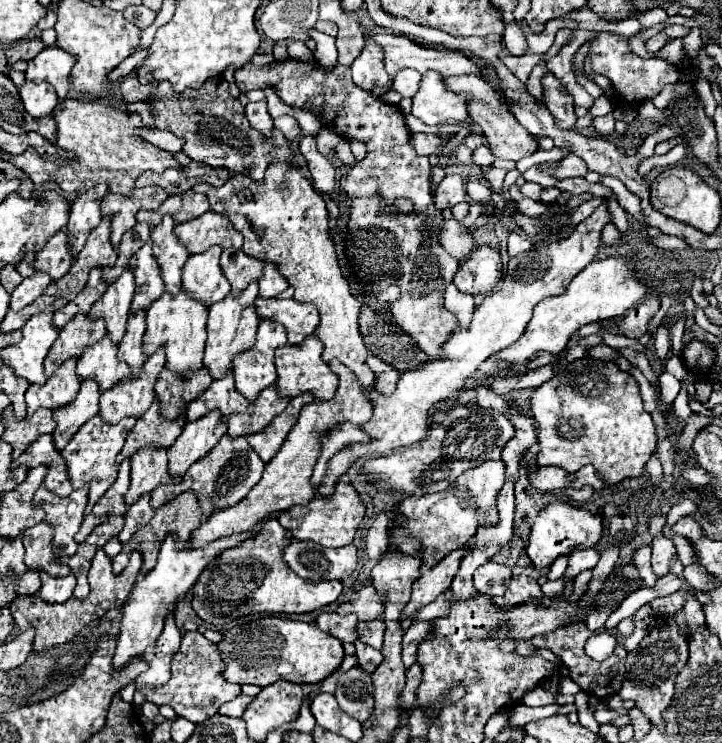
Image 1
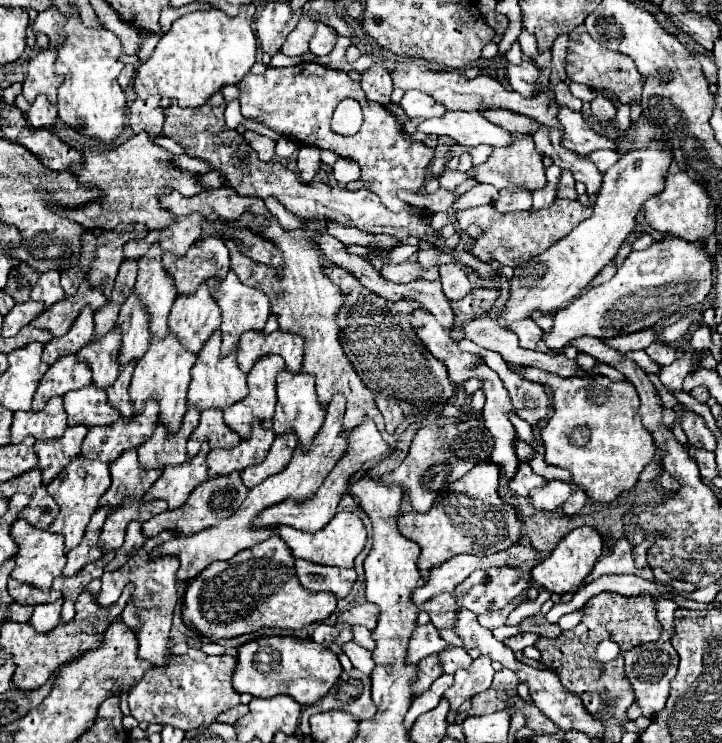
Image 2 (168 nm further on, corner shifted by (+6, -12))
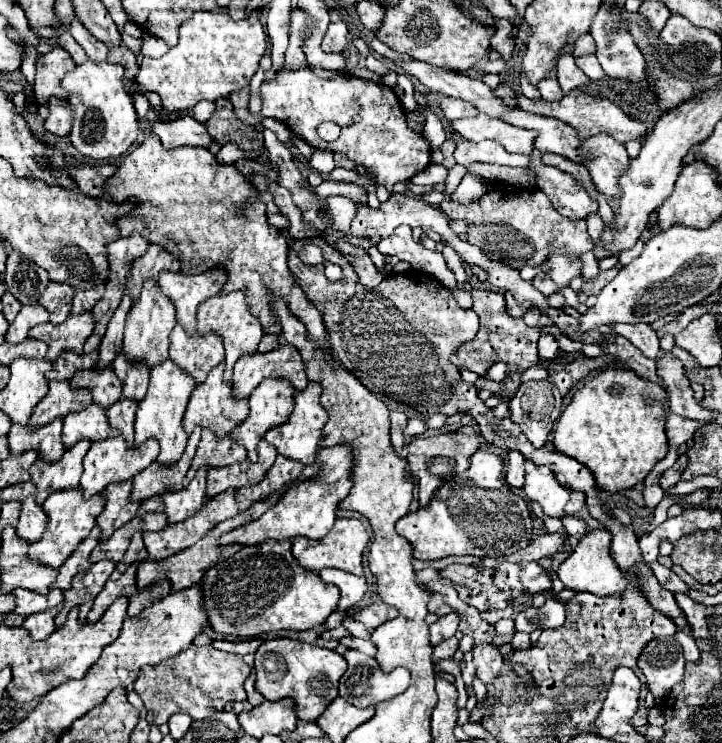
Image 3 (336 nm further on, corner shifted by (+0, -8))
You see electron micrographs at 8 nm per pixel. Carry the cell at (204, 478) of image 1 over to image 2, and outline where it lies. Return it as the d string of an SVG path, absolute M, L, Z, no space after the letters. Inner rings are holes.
M239 474L219 476L215 480L207 480L199 488L195 488L195 492L191 492L191 496L189 496L189 500L187 500L187 504L183 508L177 508L177 510L171 510L171 512L167 510L167 512L147 520L143 524L143 536L145 538L153 538L153 536L157 536L163 530L171 530L171 532L181 534L181 536L191 536L191 534L195 534L199 530L215 526L217 522L229 518L235 510L239 510L239 506L247 498L247 492L249 490L243 486Z

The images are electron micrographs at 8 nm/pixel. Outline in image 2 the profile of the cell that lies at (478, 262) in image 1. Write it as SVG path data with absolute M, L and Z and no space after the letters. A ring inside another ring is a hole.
M475 288L473 292L469 292L463 300L457 300L457 302L451 302L451 308L453 308L453 314L455 314L455 326L453 326L453 332L451 332L451 340L453 342L459 342L463 340L463 324L467 324L467 320L473 320L473 318L479 318L487 312L491 312L493 304L497 302L499 298L499 290L487 290L487 288Z

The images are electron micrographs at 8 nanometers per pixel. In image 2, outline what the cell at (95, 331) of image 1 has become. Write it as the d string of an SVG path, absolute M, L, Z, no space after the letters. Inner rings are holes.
M61 356L43 376L33 398L33 412L43 410L43 406L53 396L65 396L71 390L79 390L91 384L91 372L87 364L79 364L75 356Z

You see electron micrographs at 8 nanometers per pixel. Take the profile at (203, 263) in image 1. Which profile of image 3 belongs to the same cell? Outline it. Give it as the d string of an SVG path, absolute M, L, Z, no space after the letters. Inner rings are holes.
M177 324L171 332L171 348L169 358L181 366L185 372L193 374L195 382L201 384L211 368L215 368L223 360L223 344L219 336L201 336L195 332L189 336L181 324Z

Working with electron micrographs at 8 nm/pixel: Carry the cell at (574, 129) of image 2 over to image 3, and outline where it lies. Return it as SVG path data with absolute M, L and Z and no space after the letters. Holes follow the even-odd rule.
M597 134L581 142L581 154L587 156L583 166L589 170L597 190L607 198L617 196L617 180L631 160L625 146L613 140L611 136Z

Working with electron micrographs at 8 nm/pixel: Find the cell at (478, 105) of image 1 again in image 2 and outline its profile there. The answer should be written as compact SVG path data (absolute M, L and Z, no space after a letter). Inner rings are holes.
M513 136L513 144L511 148L495 148L491 158L481 164L479 168L475 168L473 178L477 182L487 182L493 184L495 188L527 188L527 190L539 190L547 184L545 178L545 166L543 166L543 156L535 150L533 138L525 136L523 140L519 140L519 136Z

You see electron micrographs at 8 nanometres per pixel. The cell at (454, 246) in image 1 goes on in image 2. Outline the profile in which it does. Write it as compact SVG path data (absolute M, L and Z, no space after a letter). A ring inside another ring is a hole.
M451 262L439 268L439 276L441 276L441 284L443 284L443 292L447 296L447 300L459 300L463 296L467 296L471 292L471 282L465 274L465 270Z

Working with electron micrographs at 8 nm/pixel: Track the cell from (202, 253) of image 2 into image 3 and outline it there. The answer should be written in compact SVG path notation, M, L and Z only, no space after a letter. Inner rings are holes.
M211 268L209 272L201 272L201 274L185 274L185 272L161 272L159 276L159 286L163 290L165 296L169 296L177 308L177 320L185 326L187 334L193 334L197 330L197 306L213 296L213 294L219 294L225 286L225 280L227 280L227 272L225 268Z

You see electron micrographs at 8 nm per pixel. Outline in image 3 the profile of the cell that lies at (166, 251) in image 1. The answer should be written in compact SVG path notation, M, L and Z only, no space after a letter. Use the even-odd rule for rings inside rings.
M145 280L141 288L139 300L129 310L129 320L125 326L125 340L123 350L129 360L145 360L147 366L161 364L161 360L169 358L169 334L177 324L173 302L161 292L157 280Z

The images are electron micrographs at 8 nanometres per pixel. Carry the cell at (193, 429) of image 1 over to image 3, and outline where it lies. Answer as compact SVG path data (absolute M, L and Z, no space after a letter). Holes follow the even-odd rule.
M201 468L201 472L197 472L197 476L189 482L187 488L143 500L137 514L143 516L145 512L165 512L169 522L185 520L187 516L195 514L205 502L205 476L207 468Z

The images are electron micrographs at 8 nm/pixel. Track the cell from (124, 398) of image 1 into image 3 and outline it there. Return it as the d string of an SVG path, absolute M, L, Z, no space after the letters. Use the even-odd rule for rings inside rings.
M121 434L113 436L113 438L99 440L99 442L93 442L91 448L89 448L89 452L87 452L87 456L83 458L83 466L85 466L85 472L81 476L83 496L89 498L89 496L101 492L101 488L105 488L105 486L109 486L113 482L123 482L123 480L133 478L137 472L141 472L153 460L157 460L157 452L159 452L157 440L145 440L145 444L141 444L141 446L127 448L125 438Z

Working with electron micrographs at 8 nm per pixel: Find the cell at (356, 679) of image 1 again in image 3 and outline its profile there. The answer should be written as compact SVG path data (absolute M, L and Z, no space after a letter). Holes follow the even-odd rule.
M347 650L347 672L339 680L339 696L357 708L375 706L403 692L409 686L409 670L397 668L385 674L375 658Z

